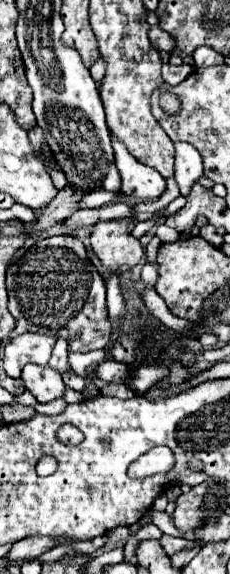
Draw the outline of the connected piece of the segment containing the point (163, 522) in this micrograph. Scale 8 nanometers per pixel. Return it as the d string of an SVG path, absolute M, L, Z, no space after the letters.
M153 510L151 516L153 516L153 524L157 524L157 528L159 528L163 534L177 536L177 530L175 530L173 520L171 520L169 514L165 514L165 512L155 512L155 510Z

